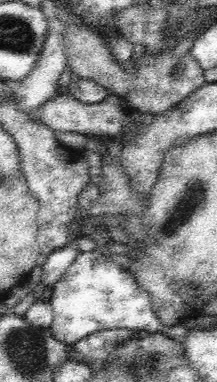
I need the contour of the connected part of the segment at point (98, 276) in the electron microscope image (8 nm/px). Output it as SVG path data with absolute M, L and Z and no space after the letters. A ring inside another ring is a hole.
M97 250L79 252L76 259L69 265L65 274L52 287L52 298L49 302L53 312L51 326L54 338L72 347L78 339L87 338L96 334L96 331L108 329L128 329L139 334L154 334L164 330L164 325L151 309L151 298L144 292L130 269L124 270L121 266L110 260L109 256Z

